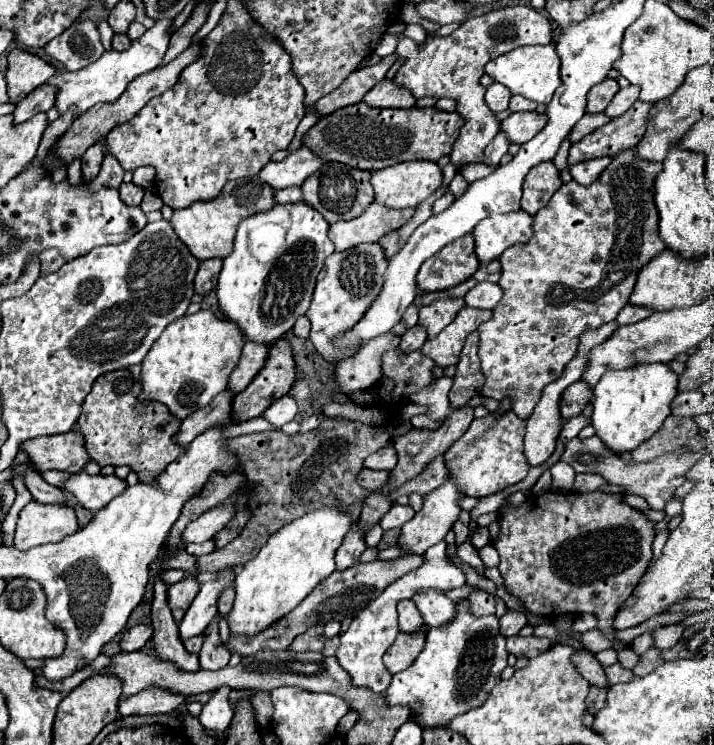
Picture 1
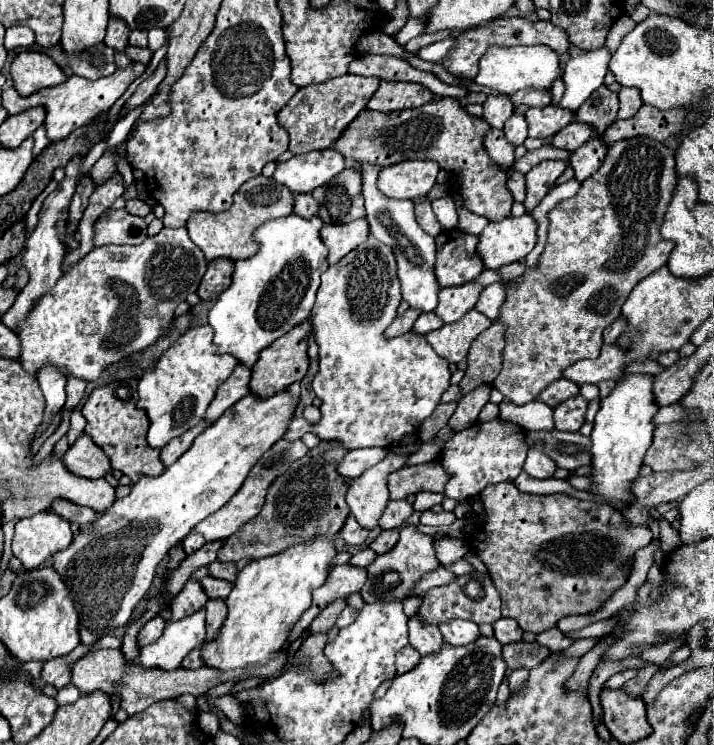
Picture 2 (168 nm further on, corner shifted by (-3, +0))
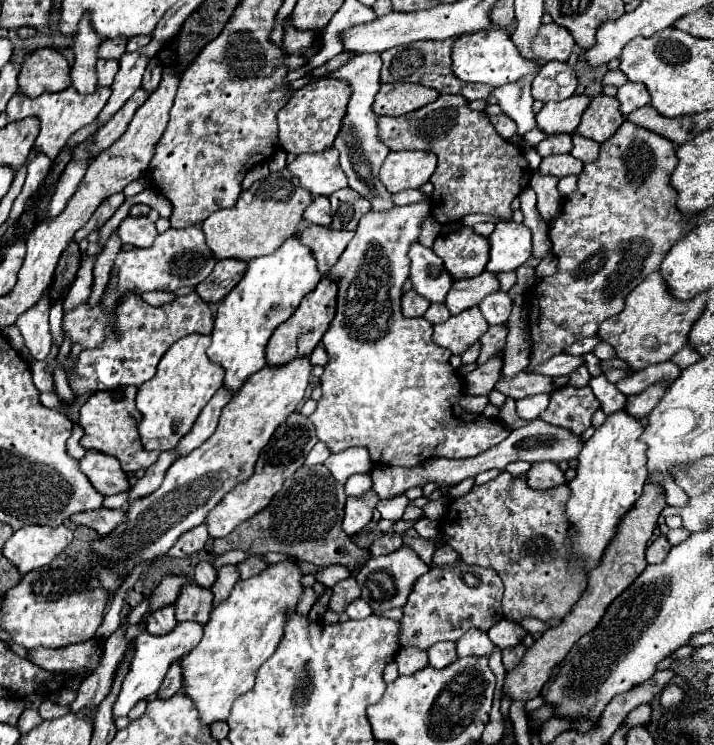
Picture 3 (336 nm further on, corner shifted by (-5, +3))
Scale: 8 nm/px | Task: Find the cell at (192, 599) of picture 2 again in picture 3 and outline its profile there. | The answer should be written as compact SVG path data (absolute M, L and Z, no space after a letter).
M186 583L174 603L178 621L206 623L212 611L212 591L196 583Z

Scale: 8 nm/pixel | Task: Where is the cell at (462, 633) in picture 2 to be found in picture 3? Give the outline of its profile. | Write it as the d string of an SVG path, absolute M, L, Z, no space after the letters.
M468 629L456 641L456 649L458 649L458 657L464 657L464 655L486 655L488 657L494 645L482 629Z

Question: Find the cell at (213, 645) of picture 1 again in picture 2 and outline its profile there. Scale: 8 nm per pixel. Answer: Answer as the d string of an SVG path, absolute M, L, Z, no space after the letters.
M208 600L208 604L206 604L206 634L208 634L208 640L216 638L224 620L226 620L226 602L224 600Z

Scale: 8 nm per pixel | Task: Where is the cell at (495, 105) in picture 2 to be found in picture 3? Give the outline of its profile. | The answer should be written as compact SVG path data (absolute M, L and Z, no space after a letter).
M500 113L500 115L490 117L490 123L494 125L494 129L496 129L504 139L510 139L512 135L516 135L516 125L514 125L514 121L512 121L506 113Z

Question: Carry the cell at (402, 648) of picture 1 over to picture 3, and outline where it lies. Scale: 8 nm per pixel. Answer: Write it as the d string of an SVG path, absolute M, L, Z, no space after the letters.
M406 647L406 649L398 651L396 663L398 663L400 675L410 675L410 673L414 673L414 671L418 671L418 669L428 665L428 655L422 649Z

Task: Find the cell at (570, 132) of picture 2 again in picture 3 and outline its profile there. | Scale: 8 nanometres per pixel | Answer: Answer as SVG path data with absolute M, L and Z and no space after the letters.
M560 133L560 135L548 135L542 143L538 143L536 151L542 157L556 155L556 153L570 153L572 151L572 135Z

